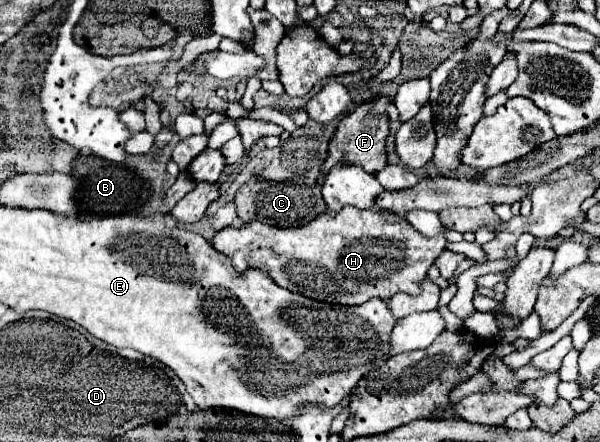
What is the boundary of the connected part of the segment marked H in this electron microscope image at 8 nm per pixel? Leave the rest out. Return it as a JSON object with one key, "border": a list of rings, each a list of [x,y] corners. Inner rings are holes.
{"border":[[[342,207],[342,211],[338,213],[324,211],[304,227],[282,229],[260,221],[246,223],[242,227],[228,225],[220,229],[212,239],[212,247],[228,255],[236,271],[256,267],[288,291],[306,295],[310,299],[340,303],[340,305],[360,305],[372,297],[390,299],[398,291],[408,295],[420,295],[422,293],[420,283],[426,279],[430,265],[442,253],[446,243],[448,241],[444,233],[438,233],[436,237],[426,237],[418,233],[408,221],[396,217],[390,211],[370,211],[370,209],[356,209],[356,207]]]}

